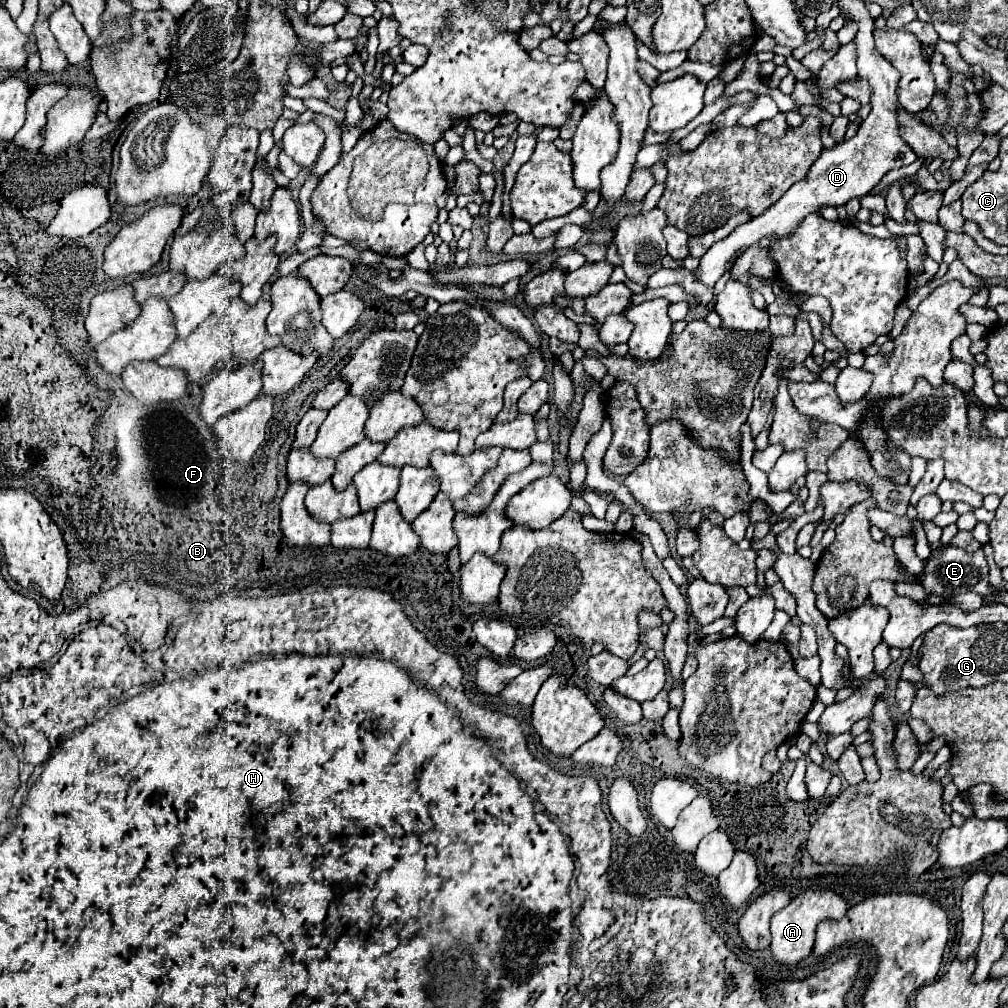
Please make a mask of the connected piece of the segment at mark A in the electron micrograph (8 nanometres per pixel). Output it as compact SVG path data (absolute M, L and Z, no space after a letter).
M806 889L800 891L784 909L780 909L778 913L774 913L772 917L772 953L774 959L778 963L798 963L802 959L806 959L812 953L812 945L814 945L814 933L816 933L816 925L822 919L838 919L844 917L848 909L848 903L844 897L840 897L834 889Z

